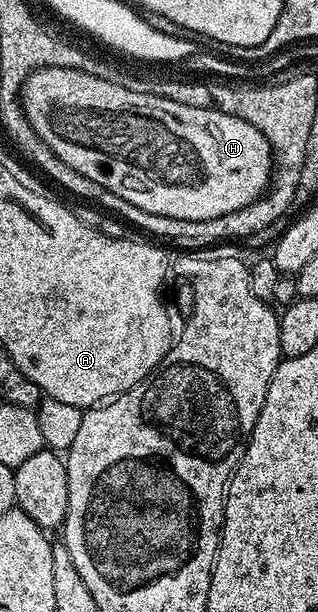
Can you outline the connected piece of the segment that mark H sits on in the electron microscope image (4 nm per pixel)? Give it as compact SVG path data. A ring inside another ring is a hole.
M60 66L34 70L22 84L21 101L33 132L73 172L81 172L85 180L101 184L101 188L150 214L178 220L213 220L253 204L271 183L269 140L253 124L211 106L177 104L177 100L137 92L119 80L101 80L101 76Z

